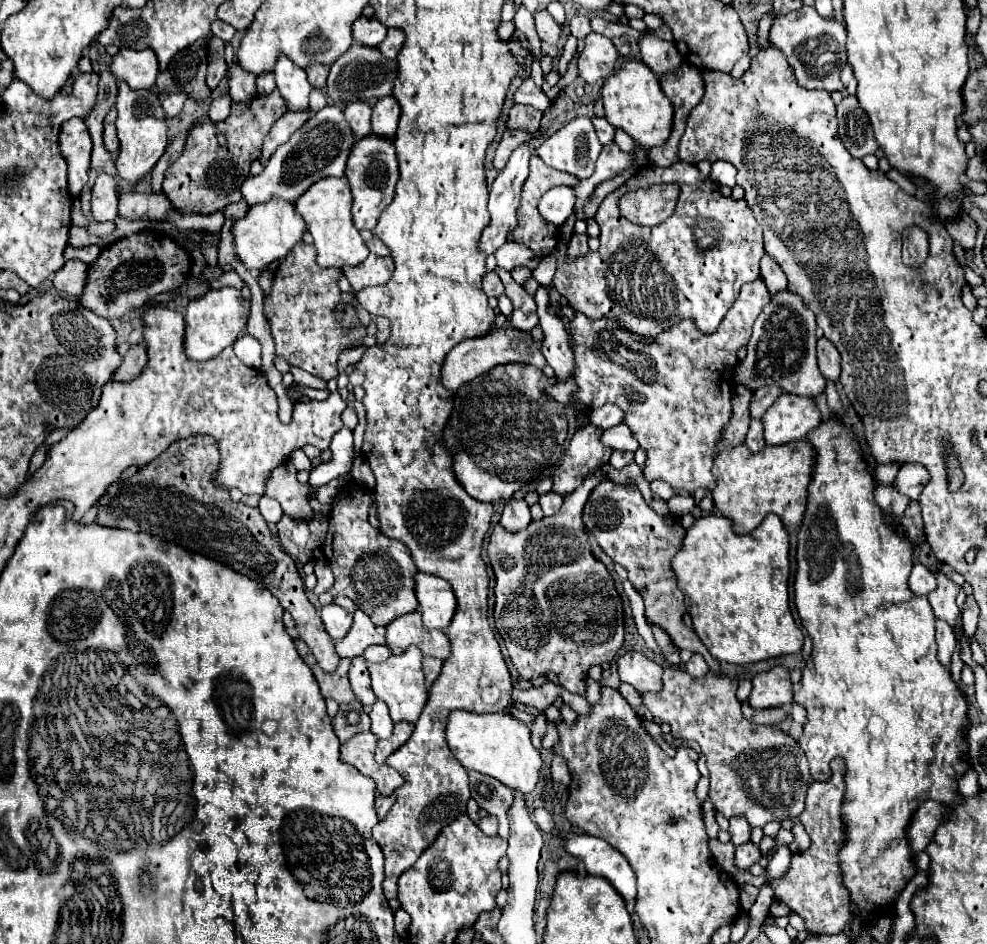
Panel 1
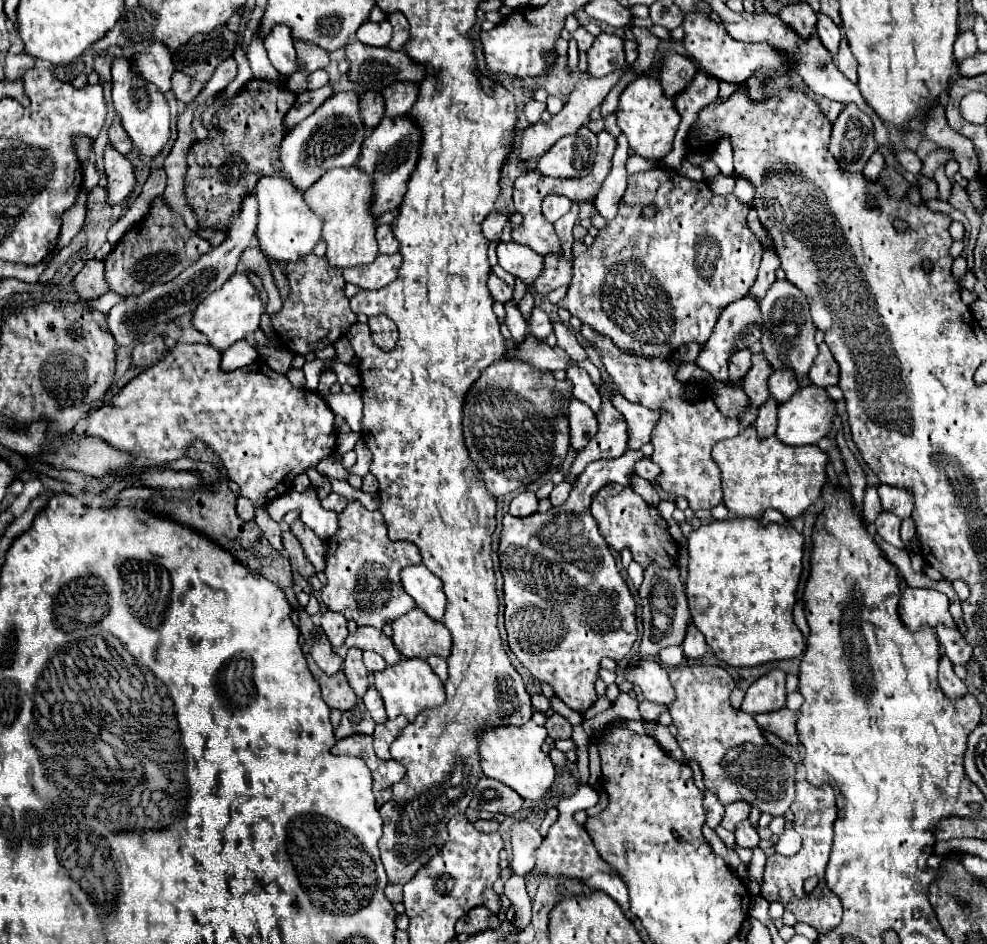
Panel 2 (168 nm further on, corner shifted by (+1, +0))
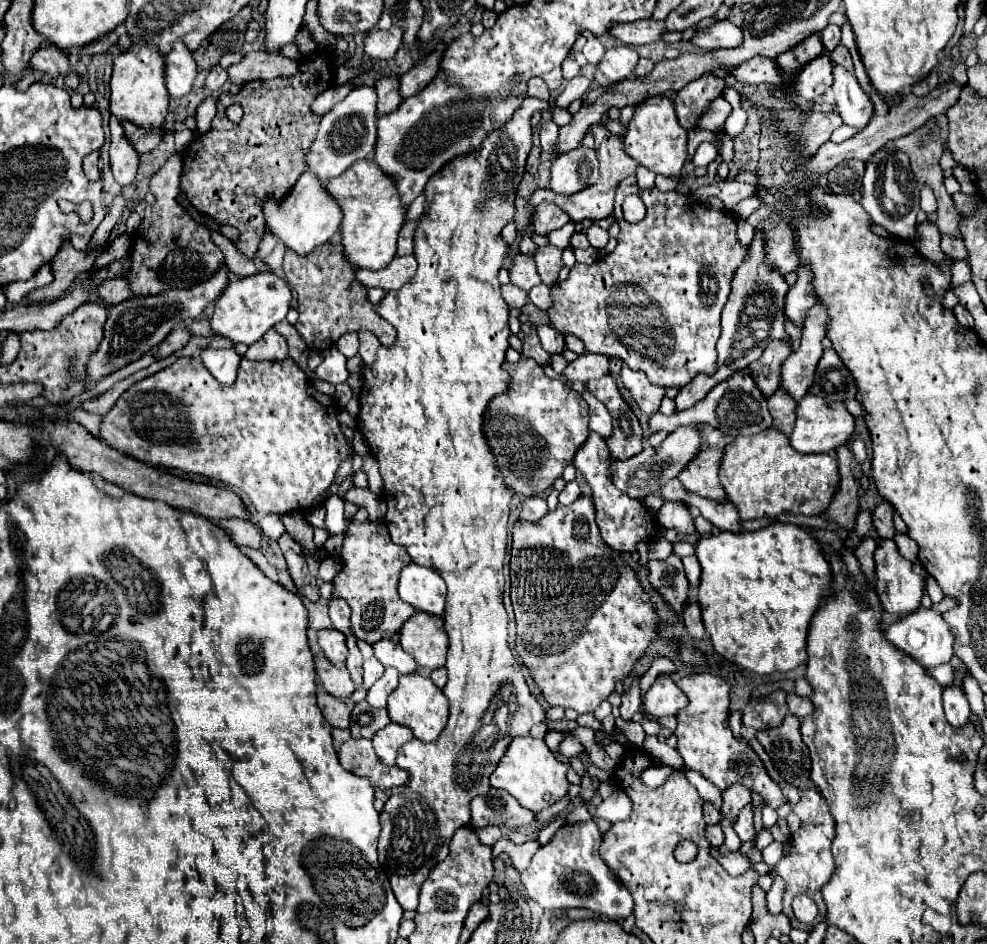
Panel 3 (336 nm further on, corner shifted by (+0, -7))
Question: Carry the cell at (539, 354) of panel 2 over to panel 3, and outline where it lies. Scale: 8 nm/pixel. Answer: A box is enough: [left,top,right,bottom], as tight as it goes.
[563,352,609,382]

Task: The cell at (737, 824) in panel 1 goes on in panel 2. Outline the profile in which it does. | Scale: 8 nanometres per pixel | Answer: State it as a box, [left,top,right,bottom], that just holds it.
[720,801,750,831]

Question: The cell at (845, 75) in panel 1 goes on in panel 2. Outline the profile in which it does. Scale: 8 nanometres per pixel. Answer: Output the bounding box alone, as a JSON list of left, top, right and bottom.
[836,37,858,83]

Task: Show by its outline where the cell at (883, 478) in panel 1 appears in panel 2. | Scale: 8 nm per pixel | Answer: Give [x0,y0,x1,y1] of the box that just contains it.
[862,487,882,525]

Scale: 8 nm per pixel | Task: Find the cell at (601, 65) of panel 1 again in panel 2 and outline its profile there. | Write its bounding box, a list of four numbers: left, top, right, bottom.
[588,33,624,77]

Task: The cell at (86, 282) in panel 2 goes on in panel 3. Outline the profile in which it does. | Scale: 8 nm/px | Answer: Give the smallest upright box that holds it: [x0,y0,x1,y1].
[97,278,131,306]

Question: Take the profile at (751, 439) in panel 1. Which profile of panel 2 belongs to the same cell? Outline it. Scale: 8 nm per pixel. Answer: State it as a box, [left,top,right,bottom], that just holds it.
[756,399,778,439]

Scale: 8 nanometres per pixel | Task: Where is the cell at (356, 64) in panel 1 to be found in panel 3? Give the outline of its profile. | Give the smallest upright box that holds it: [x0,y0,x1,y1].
[527,78,549,100]

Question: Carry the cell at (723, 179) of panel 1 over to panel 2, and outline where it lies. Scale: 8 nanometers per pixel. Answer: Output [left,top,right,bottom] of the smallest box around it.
[712,139,734,175]

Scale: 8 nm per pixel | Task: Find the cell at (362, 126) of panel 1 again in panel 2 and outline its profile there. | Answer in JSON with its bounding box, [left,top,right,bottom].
[360,91,384,129]

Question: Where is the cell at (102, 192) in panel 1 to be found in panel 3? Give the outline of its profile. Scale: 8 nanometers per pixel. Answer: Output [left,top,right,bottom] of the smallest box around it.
[111,116,139,186]

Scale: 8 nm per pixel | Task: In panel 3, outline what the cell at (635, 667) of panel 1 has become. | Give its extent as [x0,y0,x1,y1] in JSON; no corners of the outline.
[643,674,687,718]

